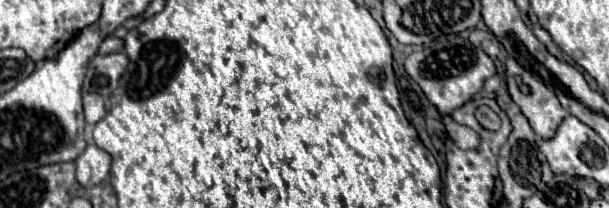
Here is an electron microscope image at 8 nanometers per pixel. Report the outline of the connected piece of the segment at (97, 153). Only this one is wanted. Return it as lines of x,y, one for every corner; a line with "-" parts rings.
87,145
87,149
75,159
77,163
77,181
83,187
99,185
111,169
111,155
97,145

